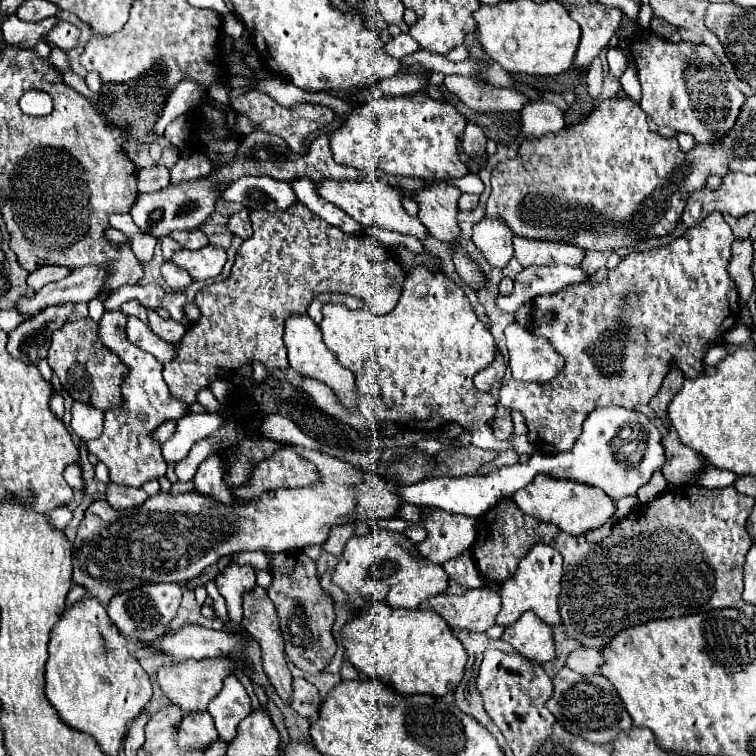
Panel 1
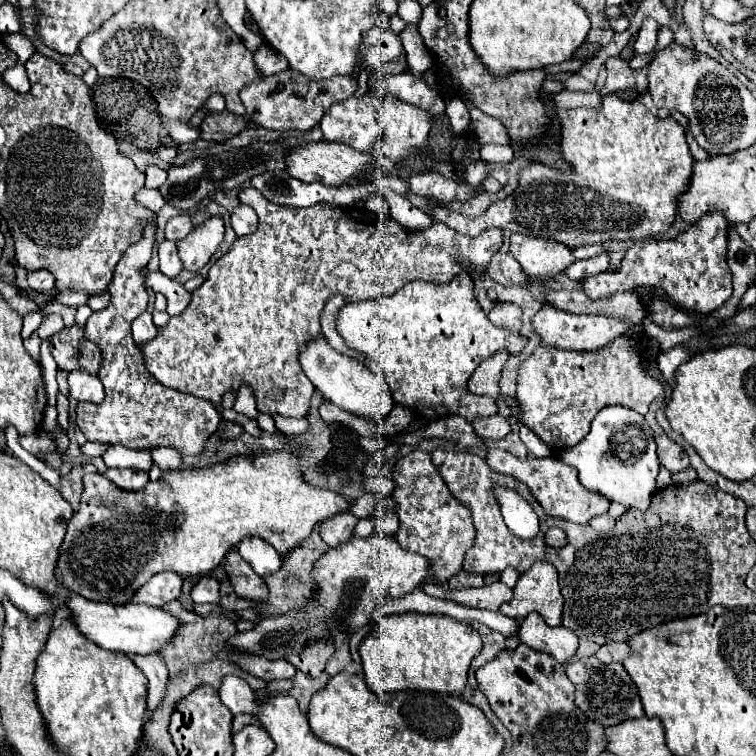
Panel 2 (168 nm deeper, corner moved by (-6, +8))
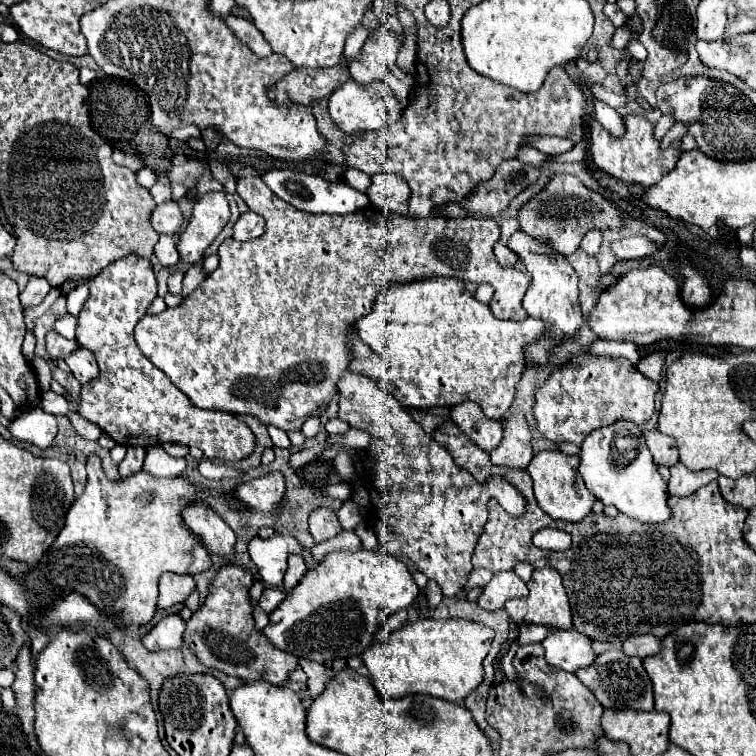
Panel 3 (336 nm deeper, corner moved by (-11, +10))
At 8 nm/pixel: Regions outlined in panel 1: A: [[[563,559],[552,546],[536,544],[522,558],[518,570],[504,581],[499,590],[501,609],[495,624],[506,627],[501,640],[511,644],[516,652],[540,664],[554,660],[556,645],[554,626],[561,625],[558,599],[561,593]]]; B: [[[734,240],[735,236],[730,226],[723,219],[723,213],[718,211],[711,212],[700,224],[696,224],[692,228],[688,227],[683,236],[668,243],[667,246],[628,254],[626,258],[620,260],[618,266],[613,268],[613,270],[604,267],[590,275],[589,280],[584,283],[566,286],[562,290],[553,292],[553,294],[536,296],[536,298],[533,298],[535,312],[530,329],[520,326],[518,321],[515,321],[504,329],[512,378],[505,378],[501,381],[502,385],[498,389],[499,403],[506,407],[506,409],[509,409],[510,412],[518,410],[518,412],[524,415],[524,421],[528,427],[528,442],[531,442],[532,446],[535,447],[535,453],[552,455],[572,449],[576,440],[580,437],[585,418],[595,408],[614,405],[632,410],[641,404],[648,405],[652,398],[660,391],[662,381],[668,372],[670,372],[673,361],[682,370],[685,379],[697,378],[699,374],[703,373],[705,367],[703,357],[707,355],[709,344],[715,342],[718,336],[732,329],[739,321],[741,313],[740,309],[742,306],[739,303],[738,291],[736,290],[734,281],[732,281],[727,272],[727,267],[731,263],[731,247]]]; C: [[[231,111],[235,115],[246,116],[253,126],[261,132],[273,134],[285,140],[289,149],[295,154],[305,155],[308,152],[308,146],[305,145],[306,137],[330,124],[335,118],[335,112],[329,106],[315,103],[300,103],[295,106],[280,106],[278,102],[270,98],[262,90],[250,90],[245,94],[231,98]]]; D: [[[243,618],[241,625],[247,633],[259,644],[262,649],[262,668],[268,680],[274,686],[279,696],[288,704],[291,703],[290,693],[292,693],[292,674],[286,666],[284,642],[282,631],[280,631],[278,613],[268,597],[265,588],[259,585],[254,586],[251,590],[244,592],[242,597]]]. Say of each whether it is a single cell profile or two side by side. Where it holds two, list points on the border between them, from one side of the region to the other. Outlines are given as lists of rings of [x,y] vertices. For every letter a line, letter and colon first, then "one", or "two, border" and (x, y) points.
A: two, border (506, 627), (524, 611), (529, 610), (552, 627)
B: two, border (529, 330), (544, 336), (551, 343), (563, 358), (563, 366), (550, 381), (511, 378)
C: one
D: one

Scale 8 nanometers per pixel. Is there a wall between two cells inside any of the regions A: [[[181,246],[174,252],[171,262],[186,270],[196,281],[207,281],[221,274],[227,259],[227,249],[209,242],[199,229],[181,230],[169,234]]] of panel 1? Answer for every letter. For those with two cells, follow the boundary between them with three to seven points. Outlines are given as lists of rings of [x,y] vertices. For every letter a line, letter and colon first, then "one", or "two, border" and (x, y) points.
A: two, border (209, 242), (197, 249), (181, 248)

